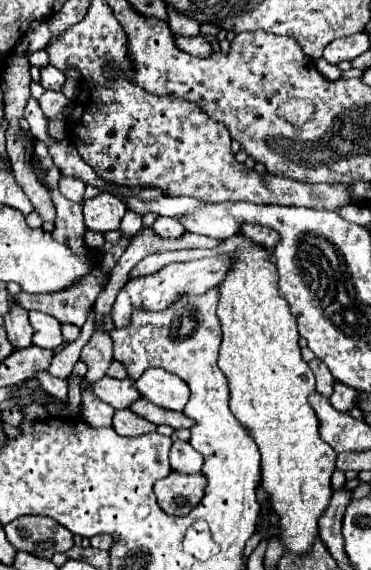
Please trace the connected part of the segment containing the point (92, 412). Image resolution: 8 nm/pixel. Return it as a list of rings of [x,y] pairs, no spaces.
[[[91,384],[81,392],[81,404],[83,404],[83,420],[87,420],[91,426],[97,426],[97,428],[111,426],[111,418],[115,410],[109,408],[109,404],[97,400],[97,396],[93,396]]]

